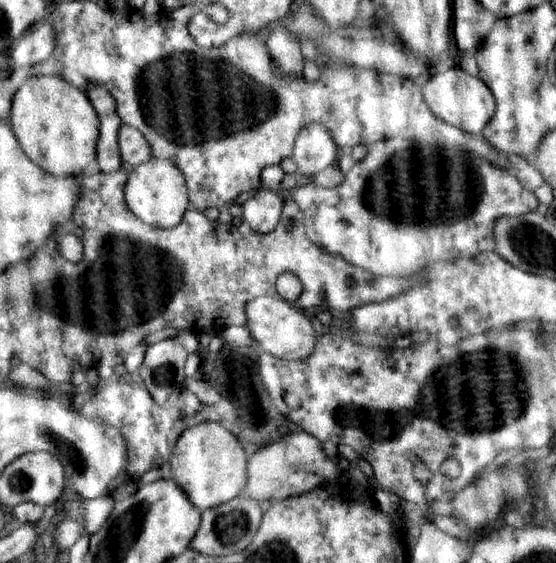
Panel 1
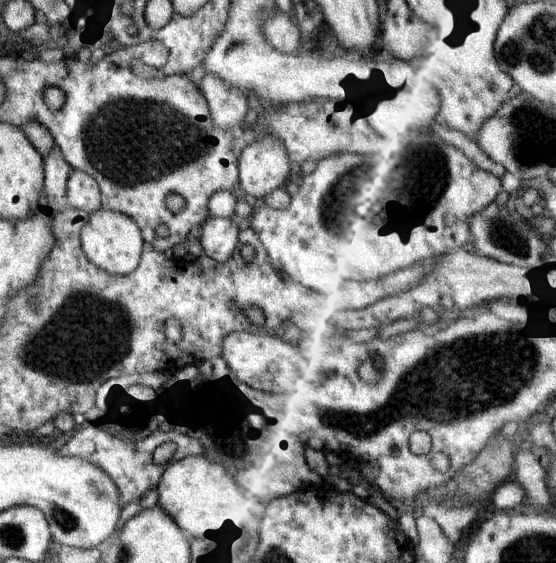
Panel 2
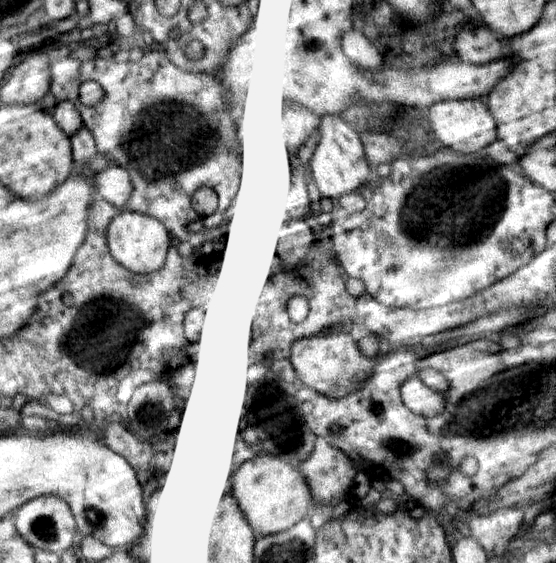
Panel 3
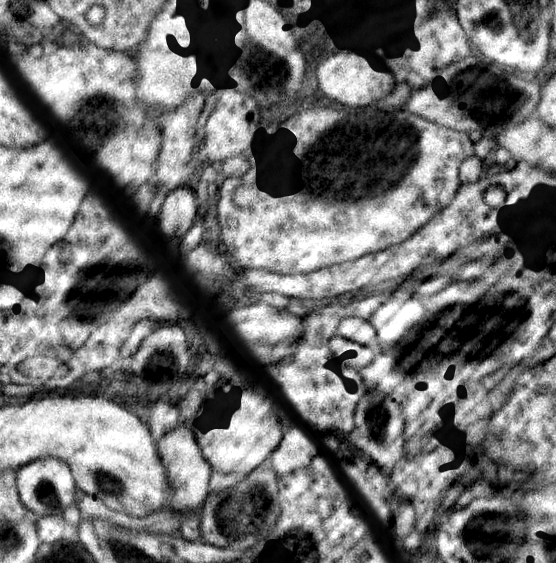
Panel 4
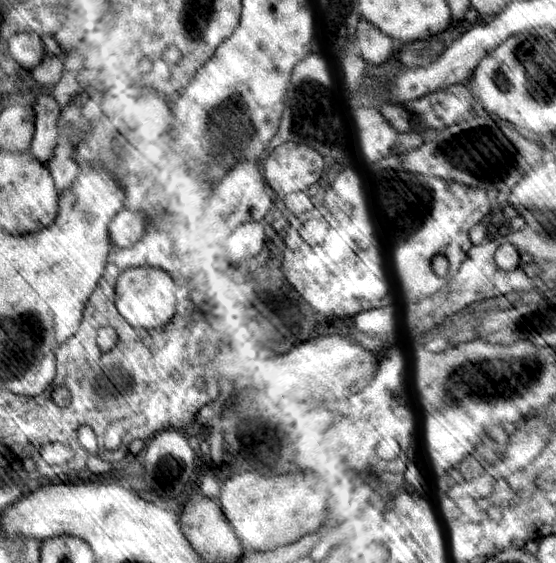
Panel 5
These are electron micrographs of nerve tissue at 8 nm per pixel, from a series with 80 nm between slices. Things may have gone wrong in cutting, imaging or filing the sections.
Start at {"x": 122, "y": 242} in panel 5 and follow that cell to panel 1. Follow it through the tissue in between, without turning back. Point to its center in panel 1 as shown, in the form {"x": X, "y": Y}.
{"x": 134, "y": 148}

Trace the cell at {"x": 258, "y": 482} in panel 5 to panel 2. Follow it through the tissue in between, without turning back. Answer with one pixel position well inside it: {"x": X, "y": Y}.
{"x": 203, "y": 498}

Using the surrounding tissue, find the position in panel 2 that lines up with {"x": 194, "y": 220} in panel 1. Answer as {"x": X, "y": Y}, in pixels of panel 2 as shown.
{"x": 149, "y": 259}

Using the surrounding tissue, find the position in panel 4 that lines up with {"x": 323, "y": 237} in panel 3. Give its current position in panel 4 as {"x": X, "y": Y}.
{"x": 205, "y": 213}

